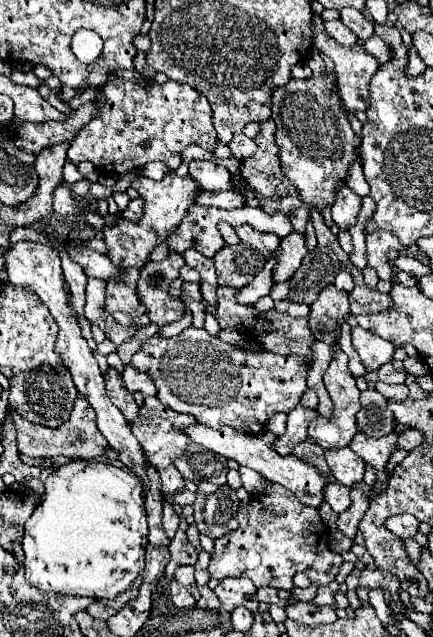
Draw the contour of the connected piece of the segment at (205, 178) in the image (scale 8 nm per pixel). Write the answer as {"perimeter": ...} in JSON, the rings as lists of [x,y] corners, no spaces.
{"perimeter":[[[190,161],[190,175],[208,191],[226,191],[232,189],[230,171],[214,161]]]}

